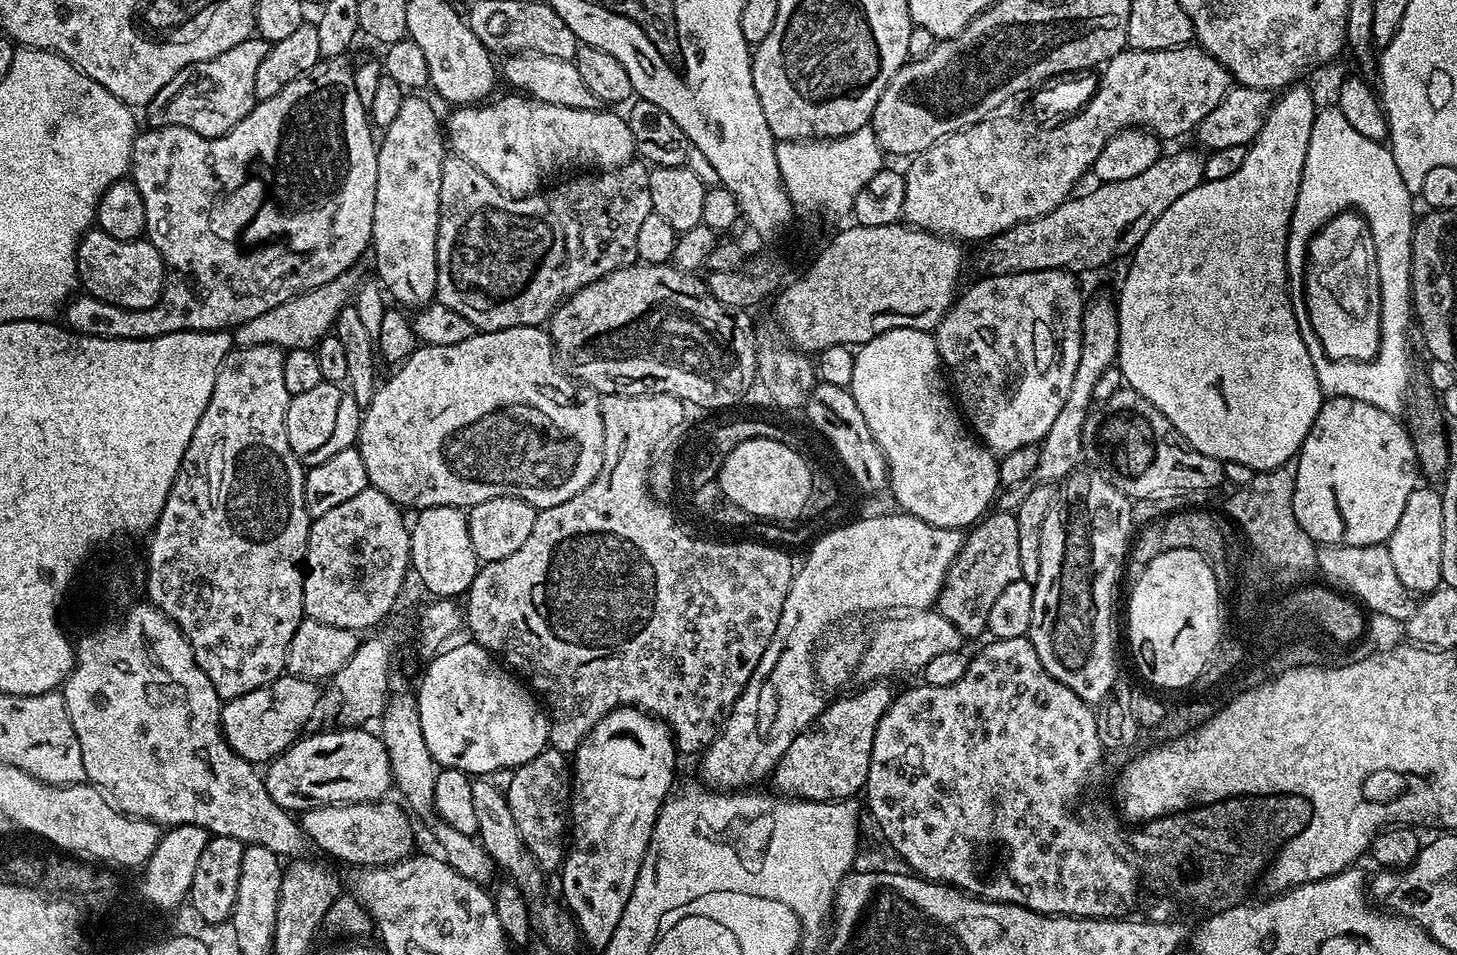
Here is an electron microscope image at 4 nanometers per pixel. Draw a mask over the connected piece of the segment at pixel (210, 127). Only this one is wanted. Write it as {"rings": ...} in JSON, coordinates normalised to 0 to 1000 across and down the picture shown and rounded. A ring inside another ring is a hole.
{"rings":[[[174,36],[170,42],[163,44],[163,48],[158,48],[155,57],[150,57],[150,61],[139,63],[135,67],[128,69],[100,110],[101,129],[105,134],[114,132],[125,132],[128,136],[133,136],[143,145],[154,142],[159,133],[176,109],[174,98],[174,82],[180,61],[183,61],[185,46]]]}

